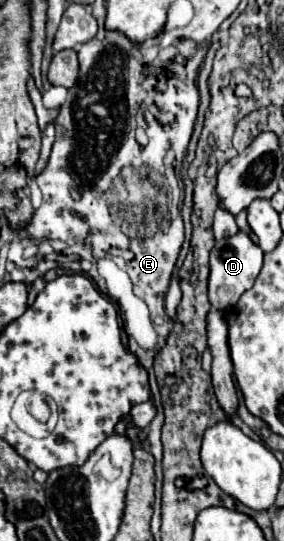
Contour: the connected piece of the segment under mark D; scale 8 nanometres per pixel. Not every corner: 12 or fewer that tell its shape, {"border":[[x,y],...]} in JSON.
{"border":[[244,234],[214,244],[208,300],[226,312],[252,288],[264,252]]}

